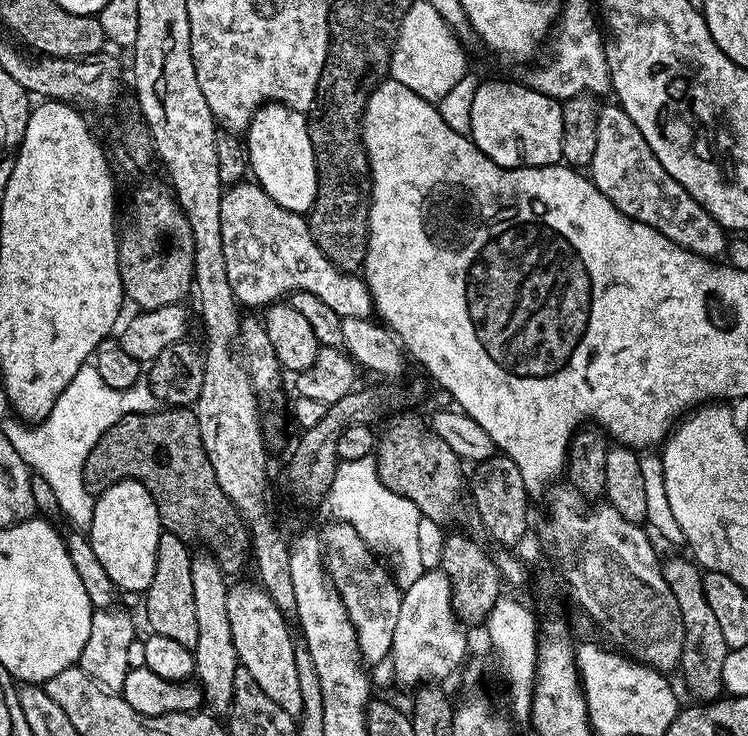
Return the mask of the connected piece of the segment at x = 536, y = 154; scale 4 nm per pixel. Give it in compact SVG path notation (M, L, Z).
M512 80L480 82L471 103L470 139L498 166L541 168L561 163L562 103Z

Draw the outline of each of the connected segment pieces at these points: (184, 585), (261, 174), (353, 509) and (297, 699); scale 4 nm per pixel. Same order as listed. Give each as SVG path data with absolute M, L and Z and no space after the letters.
M161 531L154 566L154 582L150 582L143 600L145 599L144 612L148 615L149 629L153 633L193 649L198 642L198 618L194 614L194 581L190 578L193 553L188 552L188 548L189 545L182 538Z
M262 104L252 115L246 129L247 136L248 167L255 183L266 190L266 194L270 194L278 206L301 214L311 212L318 182L307 115L285 104Z
M372 456L346 460L336 465L334 482L326 497L326 508L333 512L335 519L342 524L349 524L358 530L362 542L377 554L385 552L393 556L400 565L394 571L395 579L401 589L414 586L418 578L426 571L424 564L424 544L420 541L420 524L422 517L418 506L410 498L394 494L382 482Z
M259 583L235 584L228 590L226 614L230 614L230 630L234 634L234 650L240 663L254 677L254 682L262 686L262 694L272 699L286 714L299 717L304 708L302 685L298 683L298 662L296 661L297 641L292 641L285 613L274 606L274 598L266 594Z

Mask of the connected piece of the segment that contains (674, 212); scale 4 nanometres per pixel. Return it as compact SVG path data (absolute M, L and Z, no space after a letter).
M612 103L606 105L605 108L603 105L597 111L596 118L598 120L598 146L594 149L590 179L596 185L597 190L606 194L606 198L610 198L612 205L629 220L637 220L658 230L658 234L670 238L670 242L699 256L723 257L720 255L723 254L724 247L728 244L727 238L729 239L725 229L720 227L720 223L681 184L674 182L674 178L670 178L670 174L666 174L666 166L662 166L662 162L658 162L658 158L654 158L654 150L650 150L650 142L646 142L646 138L642 138L642 130L638 130L638 126L634 126L630 114L626 114L615 103Z

